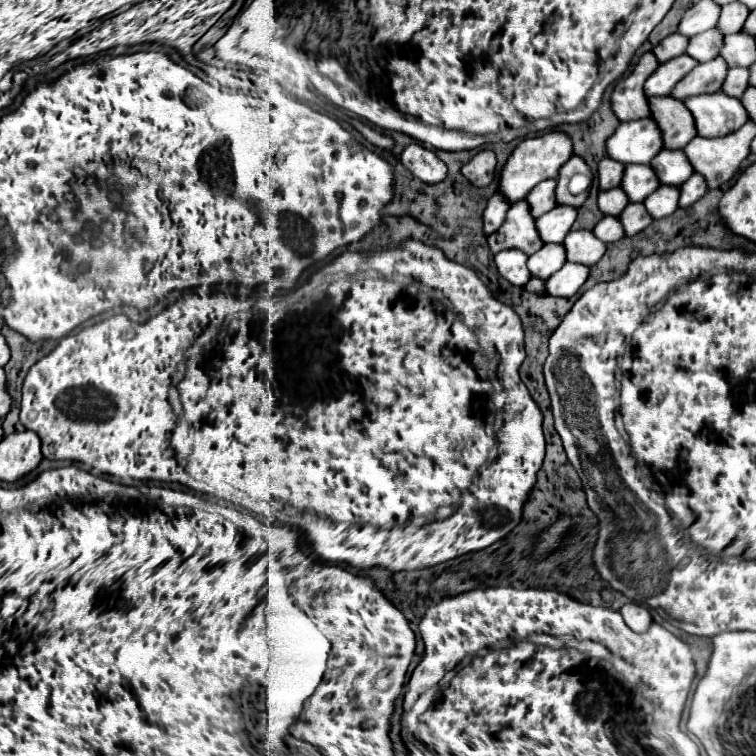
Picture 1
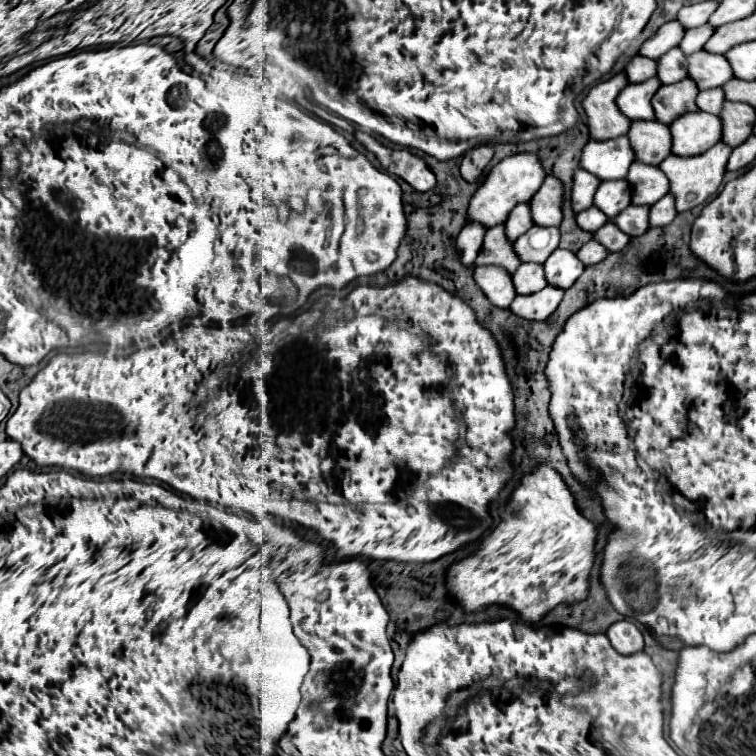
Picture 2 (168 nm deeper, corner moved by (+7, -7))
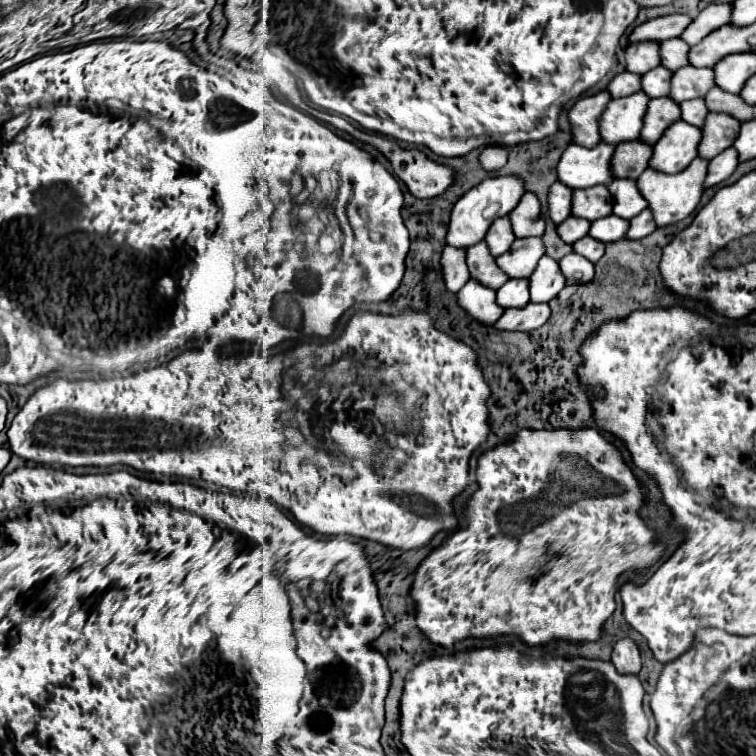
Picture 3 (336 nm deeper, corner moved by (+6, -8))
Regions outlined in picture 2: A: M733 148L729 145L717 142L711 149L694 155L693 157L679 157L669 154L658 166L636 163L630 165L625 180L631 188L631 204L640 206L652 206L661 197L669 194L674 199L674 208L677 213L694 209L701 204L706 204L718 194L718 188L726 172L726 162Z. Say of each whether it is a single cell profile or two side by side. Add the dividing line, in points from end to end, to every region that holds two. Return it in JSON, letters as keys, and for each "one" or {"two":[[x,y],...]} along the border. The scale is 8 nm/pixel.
{"A":{"two":[[658,166],[668,181],[668,193]]}}

